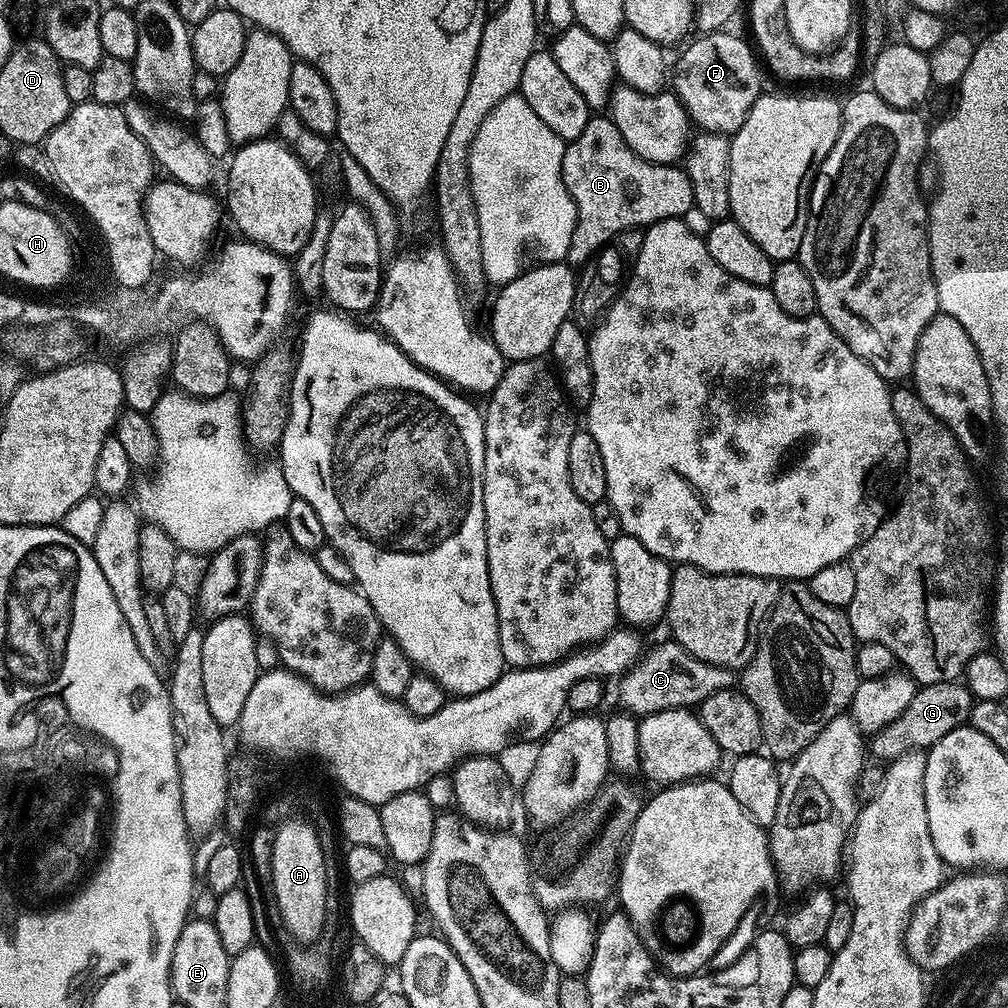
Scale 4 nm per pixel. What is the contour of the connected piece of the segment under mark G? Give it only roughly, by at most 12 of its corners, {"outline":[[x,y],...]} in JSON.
{"outline":[[947,680],[917,687],[910,706],[871,733],[891,762],[969,723],[974,697]]}

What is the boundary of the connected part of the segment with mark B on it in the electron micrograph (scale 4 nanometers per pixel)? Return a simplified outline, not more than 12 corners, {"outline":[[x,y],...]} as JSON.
{"outline":[[593,115],[565,147],[567,263],[694,207],[683,167],[651,164]]}

